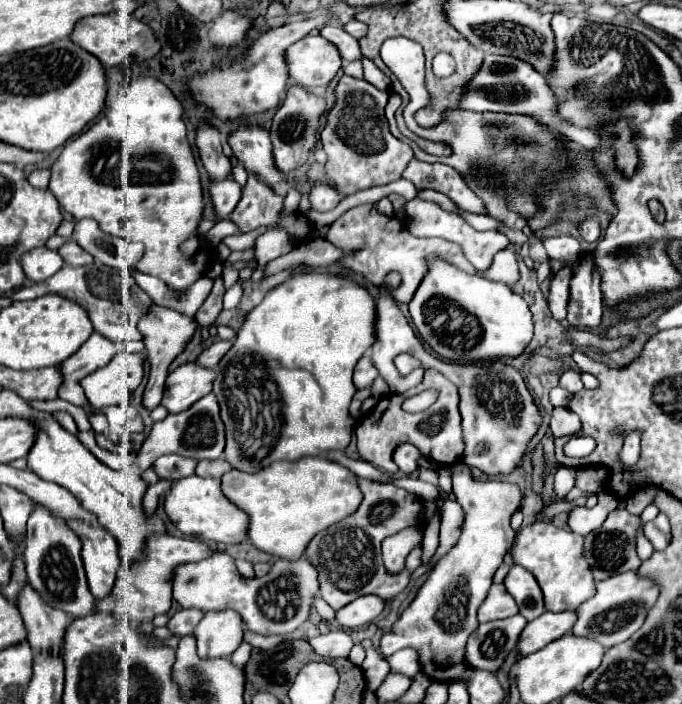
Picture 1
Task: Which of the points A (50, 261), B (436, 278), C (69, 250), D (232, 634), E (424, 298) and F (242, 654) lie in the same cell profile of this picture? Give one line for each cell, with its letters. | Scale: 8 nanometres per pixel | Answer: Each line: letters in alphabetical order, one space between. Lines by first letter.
A
B E
C
D
F

